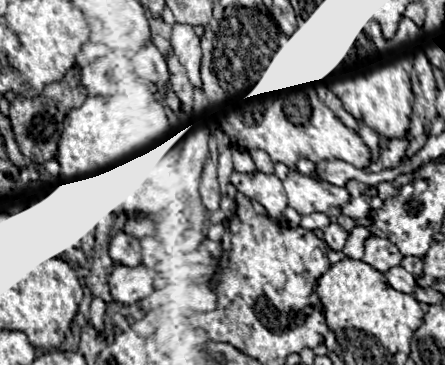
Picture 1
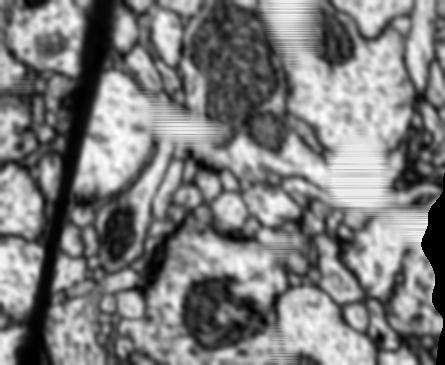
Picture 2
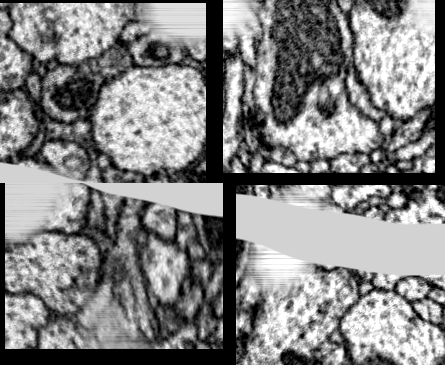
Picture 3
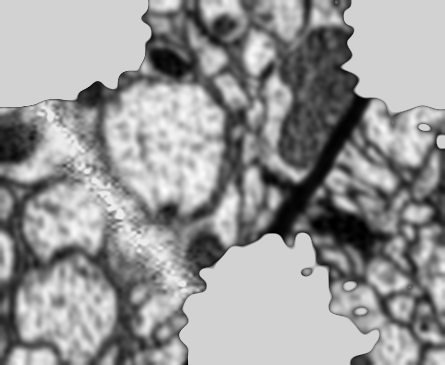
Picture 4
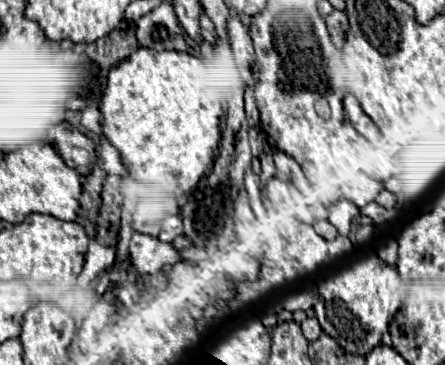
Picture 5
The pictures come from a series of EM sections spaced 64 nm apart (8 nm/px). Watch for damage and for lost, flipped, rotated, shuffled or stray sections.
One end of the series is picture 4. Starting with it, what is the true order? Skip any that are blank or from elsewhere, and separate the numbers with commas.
4, 2, 1, 3, 5

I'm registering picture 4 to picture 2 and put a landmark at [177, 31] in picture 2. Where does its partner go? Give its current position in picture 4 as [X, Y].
[270, 53]

